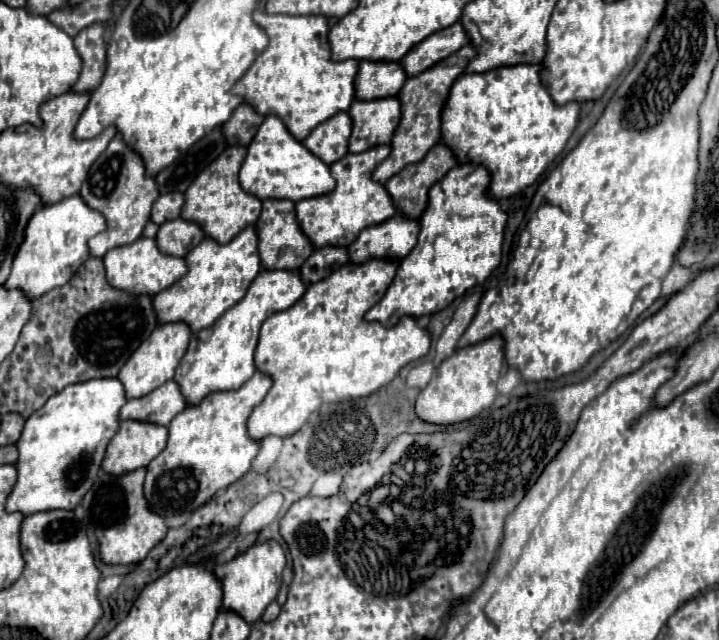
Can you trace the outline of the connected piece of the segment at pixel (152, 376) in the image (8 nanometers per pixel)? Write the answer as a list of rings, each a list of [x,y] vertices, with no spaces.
[[[186,323],[158,325],[152,331],[152,335],[132,353],[128,363],[124,363],[124,367],[118,373],[120,383],[124,383],[124,395],[128,395],[128,399],[134,399],[134,397],[140,397],[140,395],[148,395],[148,391],[154,391],[156,387],[166,383],[168,379],[172,379],[182,355],[186,353],[190,335],[192,333],[190,333]]]

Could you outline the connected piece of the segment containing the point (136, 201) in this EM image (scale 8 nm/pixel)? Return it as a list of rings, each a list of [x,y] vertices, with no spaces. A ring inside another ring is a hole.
[[[116,135],[106,147],[106,151],[96,159],[96,163],[92,163],[88,177],[82,183],[80,197],[92,209],[100,211],[104,219],[108,219],[106,231],[88,241],[90,255],[104,257],[106,251],[120,245],[130,245],[142,235],[144,225],[150,221],[150,209],[158,197],[158,187],[152,177],[146,177],[146,169],[140,155],[122,141],[122,135]]]

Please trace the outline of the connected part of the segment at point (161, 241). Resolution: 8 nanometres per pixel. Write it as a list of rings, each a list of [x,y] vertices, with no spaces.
[[[182,217],[162,223],[156,233],[156,245],[160,247],[160,251],[176,257],[184,257],[202,239],[204,231],[196,223],[184,221]]]

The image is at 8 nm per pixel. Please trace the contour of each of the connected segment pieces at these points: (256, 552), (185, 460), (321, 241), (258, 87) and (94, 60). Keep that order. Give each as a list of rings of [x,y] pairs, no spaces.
[[[278,541],[254,543],[244,555],[234,557],[230,563],[216,567],[216,575],[222,579],[224,605],[222,609],[236,611],[248,623],[256,623],[266,607],[276,599],[282,585],[282,571],[286,567],[286,553]]]
[[[254,373],[254,377],[248,379],[240,389],[212,393],[206,399],[202,399],[200,405],[188,405],[182,413],[176,415],[176,419],[170,421],[166,449],[156,459],[152,459],[152,463],[146,467],[144,497],[148,501],[150,511],[154,511],[160,517],[192,513],[194,509],[204,505],[206,499],[210,499],[216,491],[236,483],[238,479],[242,479],[248,473],[252,459],[260,451],[260,441],[254,441],[248,437],[246,421],[248,421],[248,415],[252,413],[252,409],[266,397],[270,387],[272,387],[272,381],[268,375]]]
[[[388,145],[372,147],[364,153],[348,153],[340,161],[332,163],[332,177],[336,179],[336,187],[332,193],[312,197],[312,199],[302,199],[296,203],[296,219],[302,229],[302,233],[310,239],[314,249],[332,245],[332,247],[348,247],[352,239],[364,229],[372,227],[376,223],[382,223],[384,219],[390,219],[396,215],[396,207],[386,193],[384,185],[374,181],[370,175],[374,169],[390,155]]]
[[[256,9],[254,23],[268,35],[268,47],[258,55],[244,77],[232,87],[232,93],[254,107],[262,117],[276,115],[304,141],[308,133],[328,117],[348,111],[354,101],[354,75],[358,61],[332,61],[328,45],[328,21],[322,15],[268,15]]]
[[[94,23],[86,29],[82,29],[76,37],[76,51],[82,59],[82,71],[80,79],[70,91],[94,91],[104,75],[106,69],[106,25]]]

